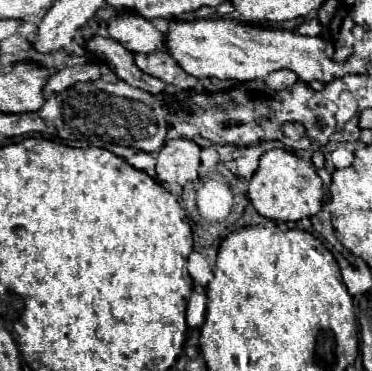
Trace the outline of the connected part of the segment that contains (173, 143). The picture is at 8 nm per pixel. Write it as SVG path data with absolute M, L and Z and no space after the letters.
M167 140L157 154L157 178L171 186L197 180L199 146L191 140Z

